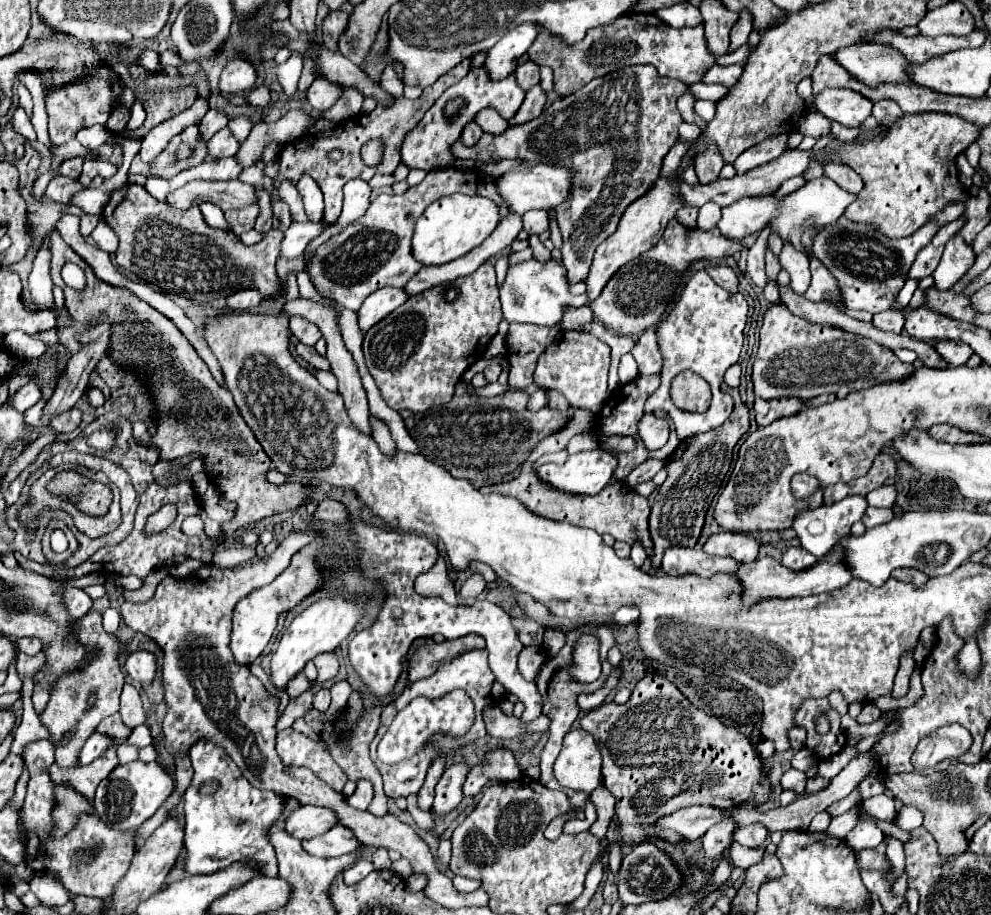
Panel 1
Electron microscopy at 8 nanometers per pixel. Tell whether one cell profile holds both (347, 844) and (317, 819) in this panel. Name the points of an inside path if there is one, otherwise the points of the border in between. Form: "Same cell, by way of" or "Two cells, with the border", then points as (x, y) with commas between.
Two cells, with the border (301, 840), (319, 837), (320, 835), (326, 833), (326, 831), (329, 831), (334, 825), (338, 824)

